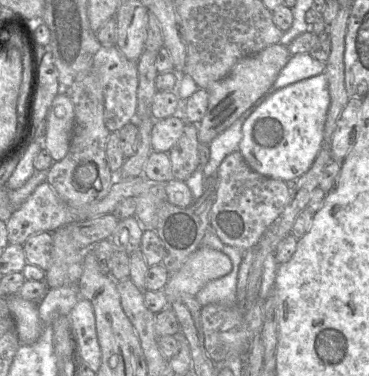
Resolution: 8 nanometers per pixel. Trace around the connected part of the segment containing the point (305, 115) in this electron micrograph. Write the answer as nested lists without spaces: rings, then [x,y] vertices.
[[[325,73],[285,86],[246,119],[238,151],[253,171],[292,184],[311,168],[323,147],[329,106],[330,94]]]

